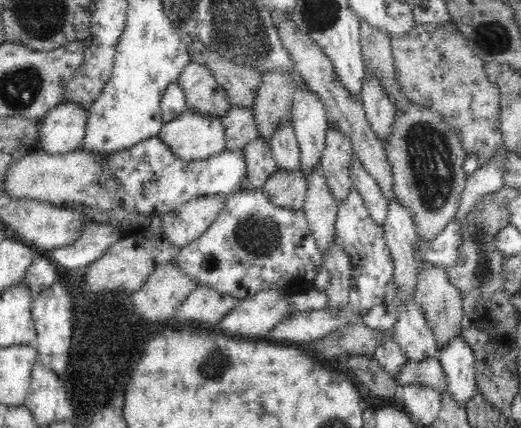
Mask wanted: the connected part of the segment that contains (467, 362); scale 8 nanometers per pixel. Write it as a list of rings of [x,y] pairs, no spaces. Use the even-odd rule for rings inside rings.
[[[462,334],[455,335],[436,353],[448,380],[447,391],[461,405],[479,393],[476,382],[475,355]]]

